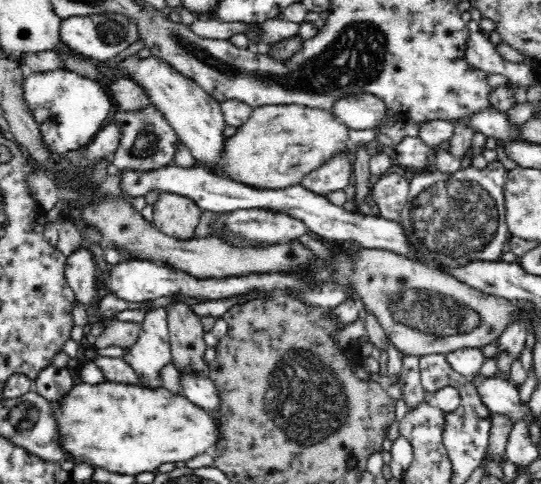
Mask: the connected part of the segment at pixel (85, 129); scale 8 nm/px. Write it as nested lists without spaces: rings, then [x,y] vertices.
[[[67,68],[25,76],[23,91],[25,101],[29,103],[29,109],[41,129],[41,138],[57,157],[84,147],[99,132],[113,105],[103,83]]]

